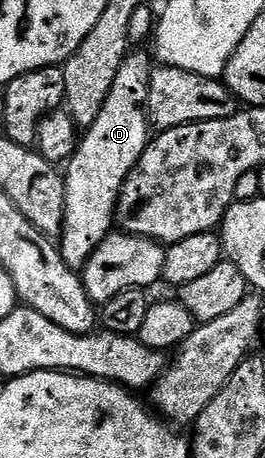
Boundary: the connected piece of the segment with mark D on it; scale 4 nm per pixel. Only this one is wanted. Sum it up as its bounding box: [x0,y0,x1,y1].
[58,52,154,272]

